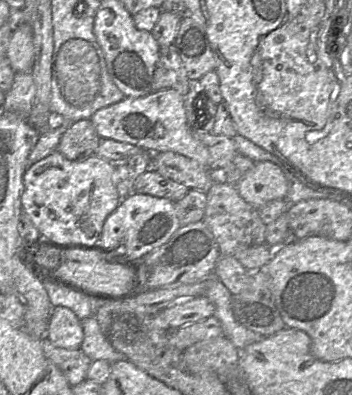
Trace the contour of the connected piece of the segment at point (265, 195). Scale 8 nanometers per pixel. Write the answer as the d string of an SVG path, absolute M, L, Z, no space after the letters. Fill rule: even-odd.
M269 161L254 163L238 182L236 189L242 199L257 209L272 200L285 200L288 181L280 166Z

